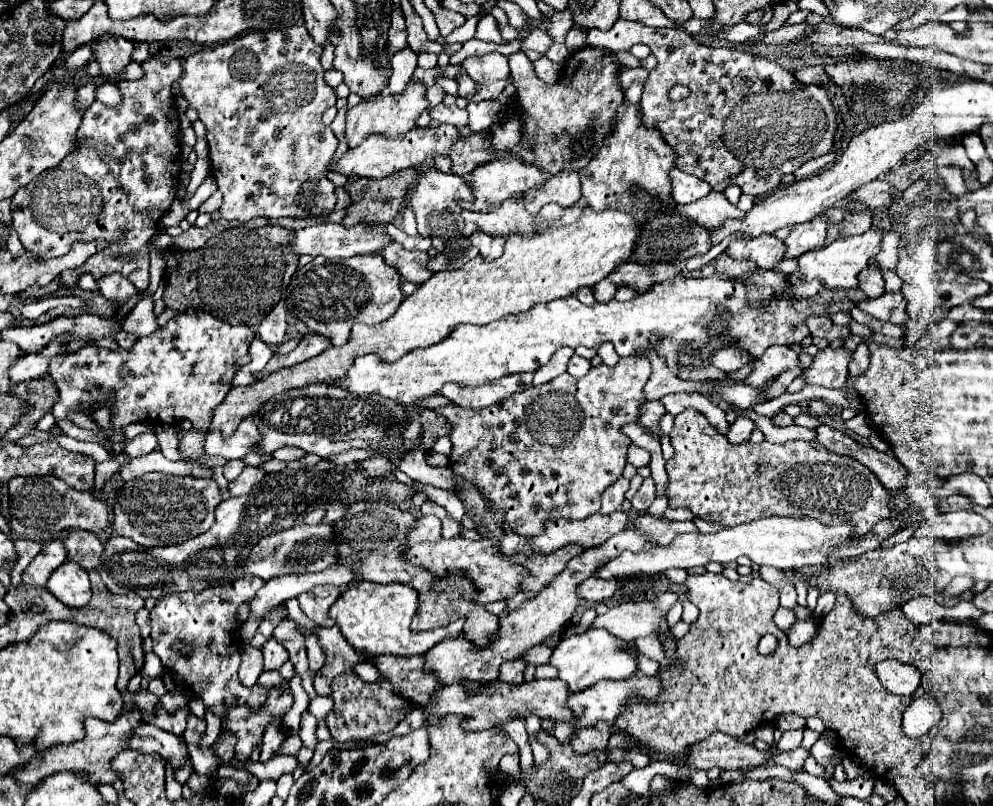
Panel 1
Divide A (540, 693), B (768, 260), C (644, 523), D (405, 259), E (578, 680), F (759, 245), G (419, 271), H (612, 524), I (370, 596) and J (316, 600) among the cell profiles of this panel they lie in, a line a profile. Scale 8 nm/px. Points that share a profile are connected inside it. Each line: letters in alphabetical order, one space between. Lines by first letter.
A
B F
C
D G
E
H
I
J

